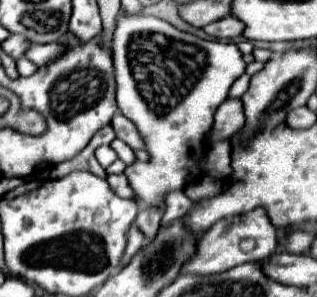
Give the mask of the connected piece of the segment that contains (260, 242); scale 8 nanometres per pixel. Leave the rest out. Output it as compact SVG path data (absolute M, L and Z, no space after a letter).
M257 208L245 216L217 222L207 234L203 234L197 240L195 252L191 254L189 260L183 262L179 274L193 274L193 276L219 274L223 270L229 270L233 266L239 266L245 262L263 260L265 256L271 256L275 250L277 250L277 230L269 222L265 210Z

